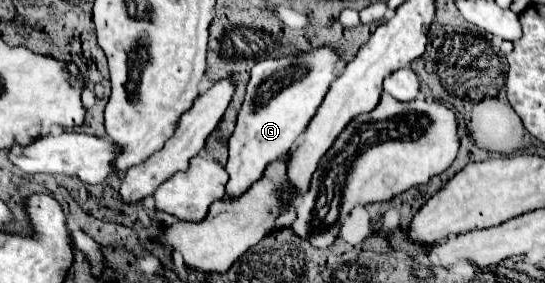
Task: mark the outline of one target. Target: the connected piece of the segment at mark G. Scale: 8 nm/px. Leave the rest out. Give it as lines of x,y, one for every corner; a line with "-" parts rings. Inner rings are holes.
321,47
297,57
259,61
251,69
245,99
237,113
237,125
229,137
229,161
225,165
225,171
229,173
229,199
243,195
257,179
261,179
269,163
281,159
291,149
321,105
339,63
343,63
339,55

